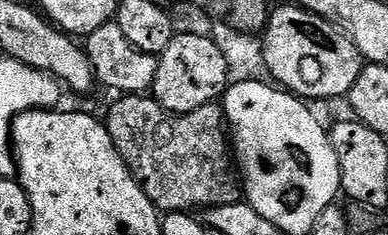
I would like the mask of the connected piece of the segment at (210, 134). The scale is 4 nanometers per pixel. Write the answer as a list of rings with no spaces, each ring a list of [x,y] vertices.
[[[142,93],[115,99],[105,117],[107,131],[156,210],[202,212],[211,206],[240,201],[241,182],[233,173],[233,150],[219,102],[210,102],[188,114],[168,114],[154,97]]]

